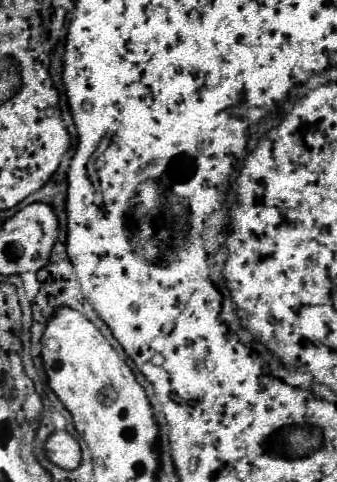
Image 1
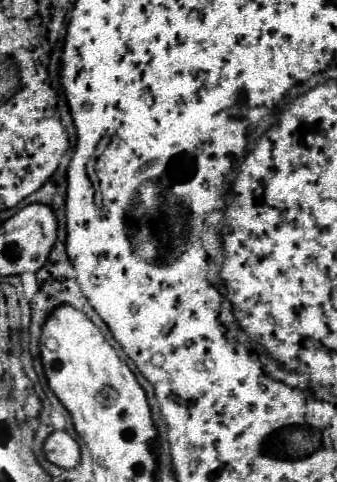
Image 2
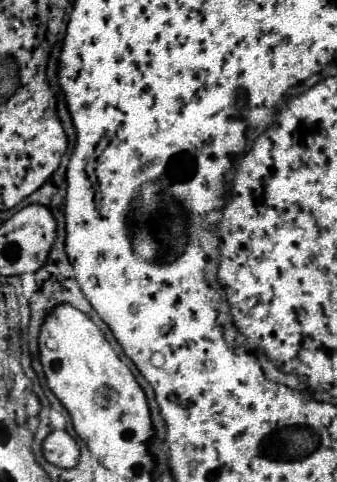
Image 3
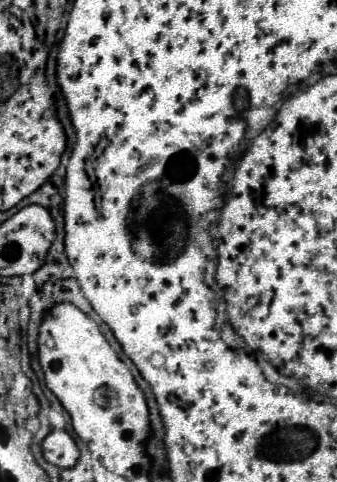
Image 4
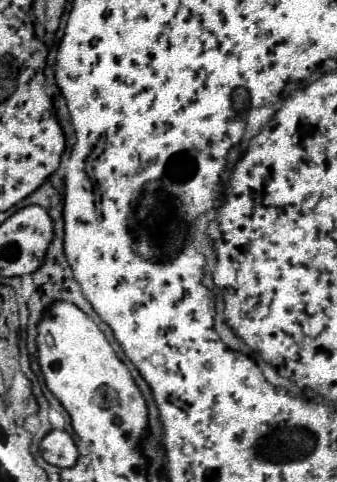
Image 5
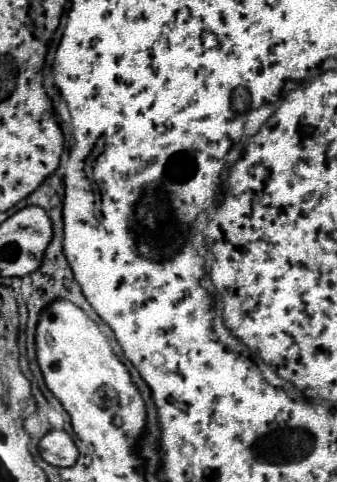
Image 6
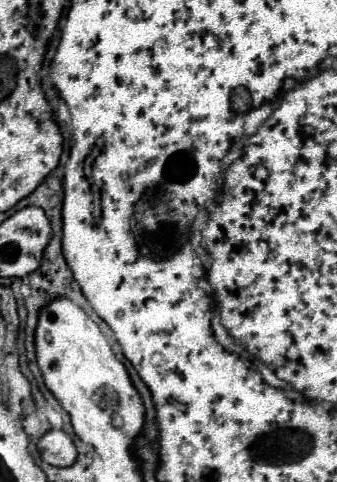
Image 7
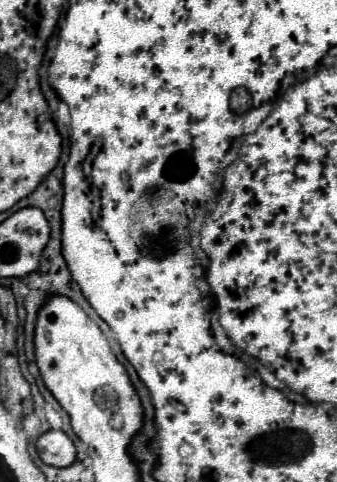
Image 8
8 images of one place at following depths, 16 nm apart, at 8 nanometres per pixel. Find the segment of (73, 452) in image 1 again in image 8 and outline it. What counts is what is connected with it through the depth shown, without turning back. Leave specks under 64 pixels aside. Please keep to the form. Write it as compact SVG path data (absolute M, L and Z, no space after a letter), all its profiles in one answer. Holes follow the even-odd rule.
M48 430L44 436L40 436L36 448L42 462L50 466L70 466L76 460L76 448L62 430Z

